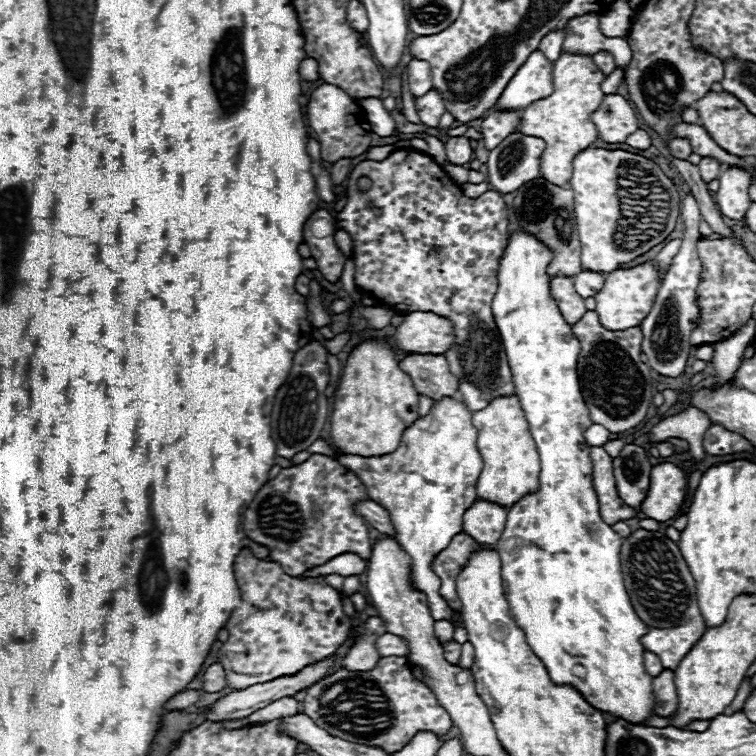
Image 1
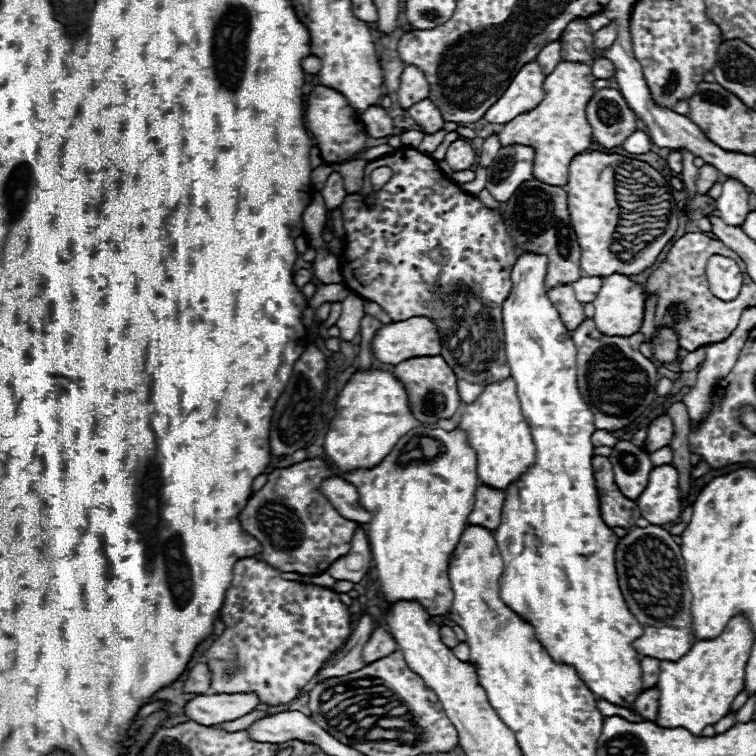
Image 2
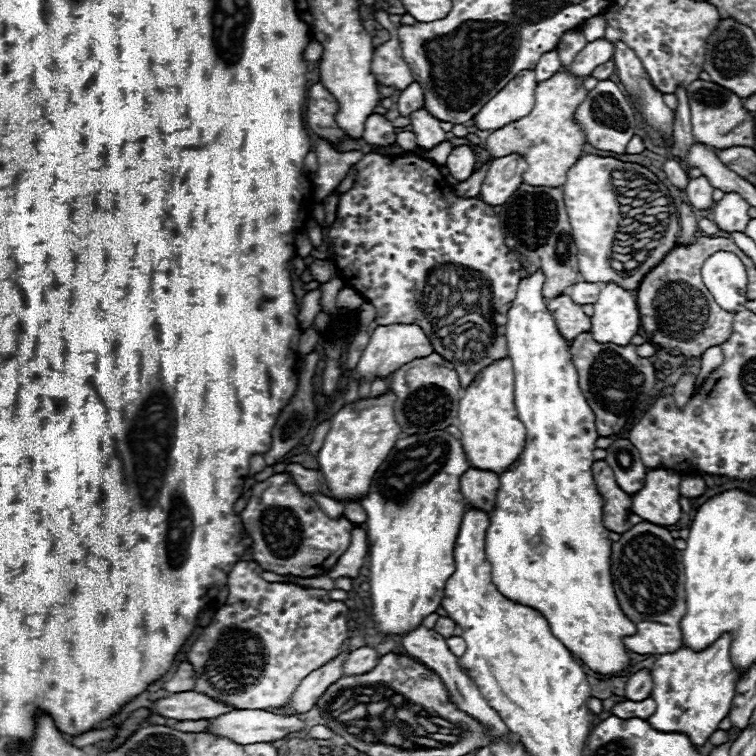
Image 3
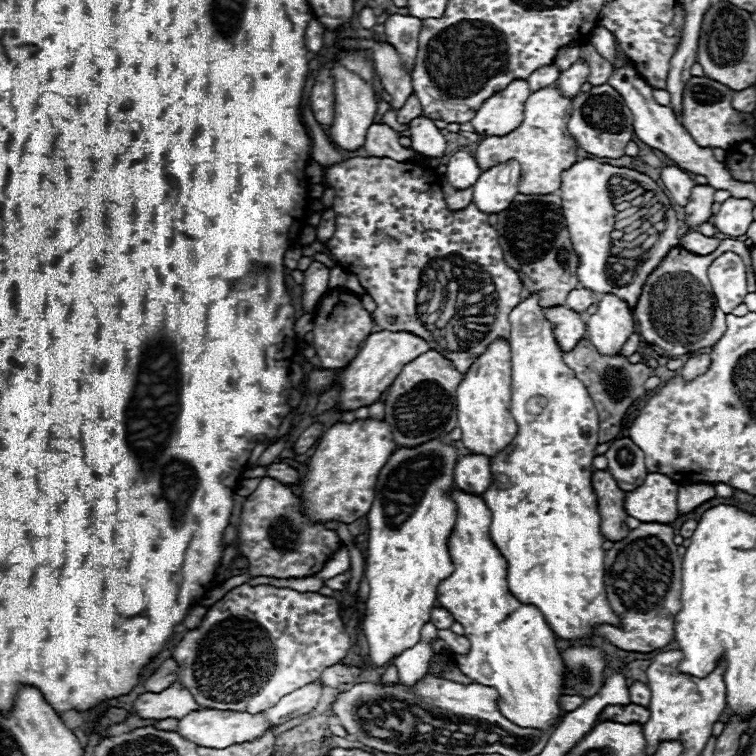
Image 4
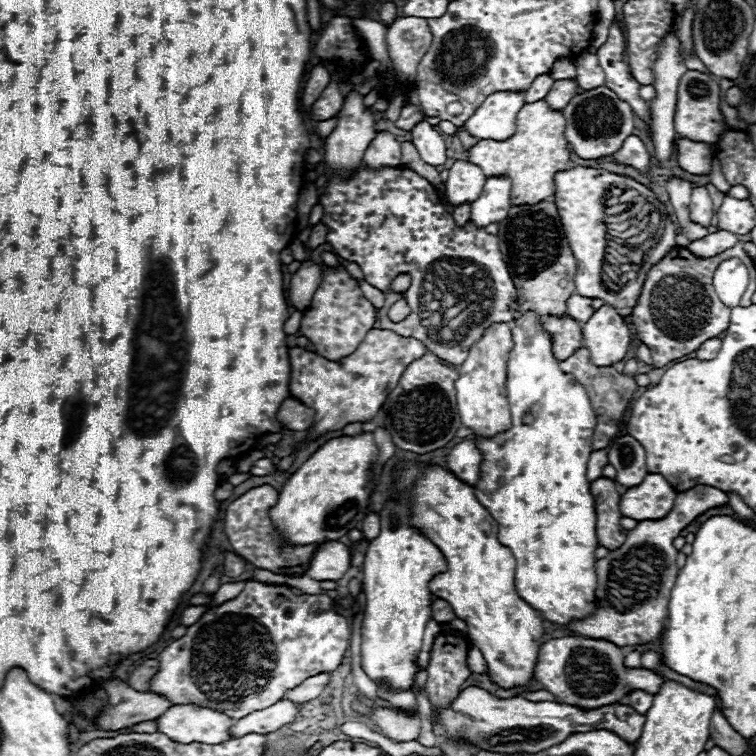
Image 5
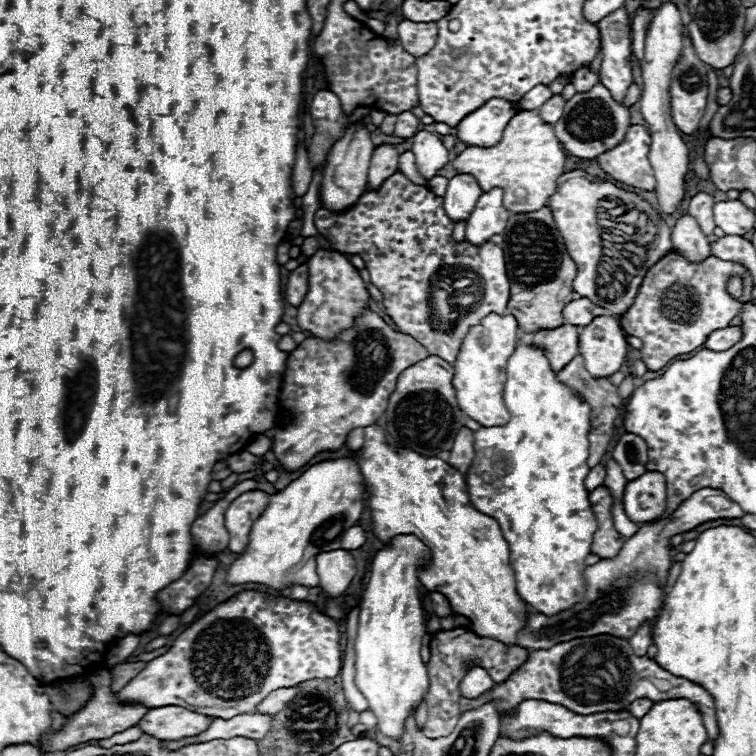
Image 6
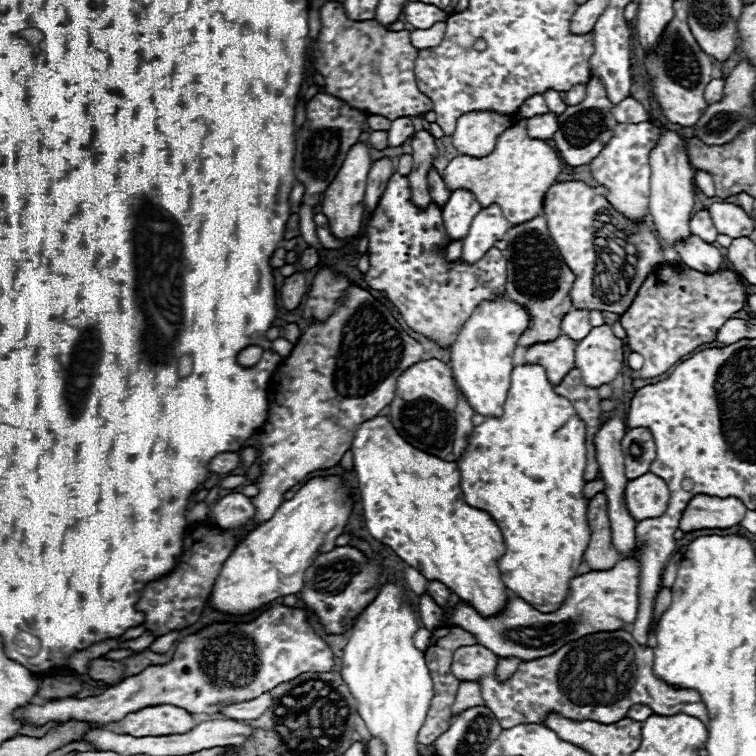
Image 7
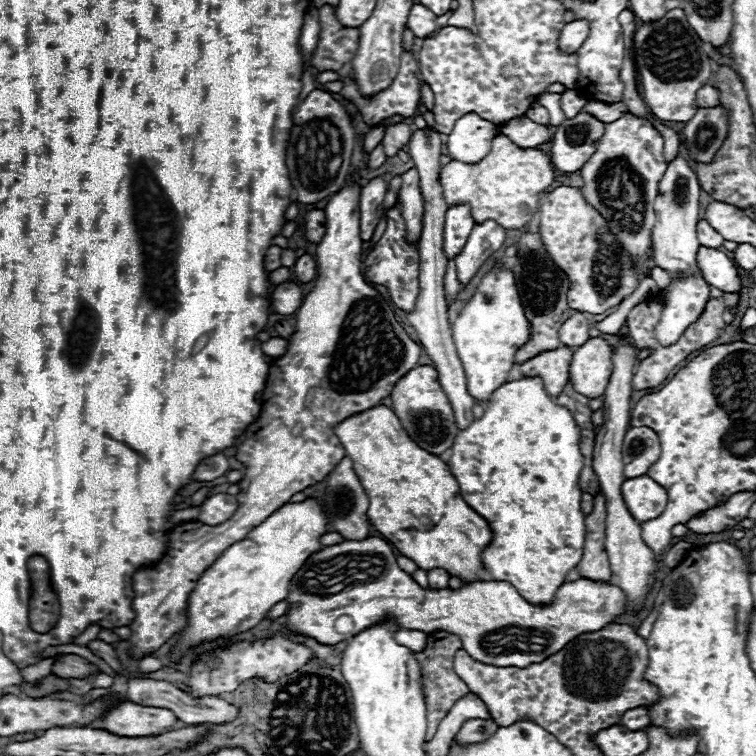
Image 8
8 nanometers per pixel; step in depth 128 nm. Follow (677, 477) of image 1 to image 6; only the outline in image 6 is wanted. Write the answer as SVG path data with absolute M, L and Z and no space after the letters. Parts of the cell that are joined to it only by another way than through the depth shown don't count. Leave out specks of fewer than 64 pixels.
M644 472L624 488L624 512L634 522L652 522L666 512L666 480L660 472Z

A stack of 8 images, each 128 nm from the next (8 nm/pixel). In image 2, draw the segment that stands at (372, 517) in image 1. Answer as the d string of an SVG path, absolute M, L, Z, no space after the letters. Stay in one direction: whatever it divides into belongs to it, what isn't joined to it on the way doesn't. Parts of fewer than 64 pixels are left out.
M330 478L326 482L322 482L322 492L326 494L326 498L334 504L334 508L346 516L348 520L360 522L360 524L368 524L370 522L370 512L366 512L360 506L360 498L358 492L352 484L344 482L342 478Z

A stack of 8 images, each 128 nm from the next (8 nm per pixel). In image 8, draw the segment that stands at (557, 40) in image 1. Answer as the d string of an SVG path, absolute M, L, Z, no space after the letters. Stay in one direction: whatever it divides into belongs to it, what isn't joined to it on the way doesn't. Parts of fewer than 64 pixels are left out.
M534 102L534 104L528 108L526 116L528 116L530 120L538 122L538 124L548 124L548 110L542 108L538 102Z

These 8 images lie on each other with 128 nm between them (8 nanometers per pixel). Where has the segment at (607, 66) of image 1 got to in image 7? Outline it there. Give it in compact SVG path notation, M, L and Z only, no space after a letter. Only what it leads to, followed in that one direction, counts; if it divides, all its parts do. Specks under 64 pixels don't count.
M576 84L574 88L570 88L566 92L566 104L578 104L578 102L584 100L584 96L586 96L586 86L584 84Z

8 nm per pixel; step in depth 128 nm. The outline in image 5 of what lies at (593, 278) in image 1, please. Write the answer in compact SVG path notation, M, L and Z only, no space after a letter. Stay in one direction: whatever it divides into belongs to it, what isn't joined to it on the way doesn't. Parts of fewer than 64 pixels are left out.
M574 294L570 296L570 300L566 302L566 314L578 322L586 322L594 310L592 310L592 298L586 298L586 296L580 296L580 294Z

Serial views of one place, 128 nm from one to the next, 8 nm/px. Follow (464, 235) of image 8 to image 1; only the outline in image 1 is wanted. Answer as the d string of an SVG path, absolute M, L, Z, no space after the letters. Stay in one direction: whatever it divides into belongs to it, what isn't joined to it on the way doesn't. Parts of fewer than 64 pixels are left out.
M448 136L446 154L448 154L448 162L454 164L454 166L462 166L462 164L470 162L472 156L474 156L474 150L470 146L470 138L466 138L466 136Z

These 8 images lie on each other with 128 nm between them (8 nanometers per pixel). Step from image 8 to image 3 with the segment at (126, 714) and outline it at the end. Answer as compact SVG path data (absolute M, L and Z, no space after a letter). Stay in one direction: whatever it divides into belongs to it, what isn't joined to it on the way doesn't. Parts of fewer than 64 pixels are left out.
M234 710L210 720L210 734L226 736L236 744L276 742L306 728L296 714L272 714L266 710Z

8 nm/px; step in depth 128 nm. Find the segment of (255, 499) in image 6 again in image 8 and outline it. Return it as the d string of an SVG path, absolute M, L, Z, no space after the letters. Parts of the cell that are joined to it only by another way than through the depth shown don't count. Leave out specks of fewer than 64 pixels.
M216 494L216 496L210 496L208 500L204 500L198 522L216 526L216 524L222 524L222 522L230 520L230 516L234 516L236 510L238 510L236 496Z

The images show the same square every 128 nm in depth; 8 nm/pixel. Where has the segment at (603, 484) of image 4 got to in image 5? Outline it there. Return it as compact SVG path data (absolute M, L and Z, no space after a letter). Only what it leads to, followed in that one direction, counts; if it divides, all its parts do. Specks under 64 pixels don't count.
M604 476L590 484L590 492L596 500L598 544L606 546L608 550L614 550L614 548L622 546L624 538L626 538L626 530L620 526L620 518L622 518L620 496L622 496L622 492L614 480L604 478Z

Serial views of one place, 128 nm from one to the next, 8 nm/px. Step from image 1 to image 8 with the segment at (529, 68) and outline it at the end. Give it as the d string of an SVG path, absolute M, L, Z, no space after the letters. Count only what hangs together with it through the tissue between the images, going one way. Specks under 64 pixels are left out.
M466 114L456 120L454 130L448 134L446 148L452 160L476 164L490 152L496 132L496 124L482 120L478 114Z

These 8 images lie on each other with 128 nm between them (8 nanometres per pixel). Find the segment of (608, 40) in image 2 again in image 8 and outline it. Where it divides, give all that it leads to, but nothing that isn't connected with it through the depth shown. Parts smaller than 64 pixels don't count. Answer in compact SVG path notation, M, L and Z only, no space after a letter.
M520 116L502 124L502 134L506 134L520 148L534 148L552 138L552 126L536 124L530 118Z

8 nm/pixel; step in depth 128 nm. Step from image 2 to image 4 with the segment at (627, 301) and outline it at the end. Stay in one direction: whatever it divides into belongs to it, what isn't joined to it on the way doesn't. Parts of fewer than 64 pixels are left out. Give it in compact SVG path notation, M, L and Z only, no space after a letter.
M604 294L596 314L588 320L588 340L600 354L618 354L628 336L636 330L632 308L614 294Z

